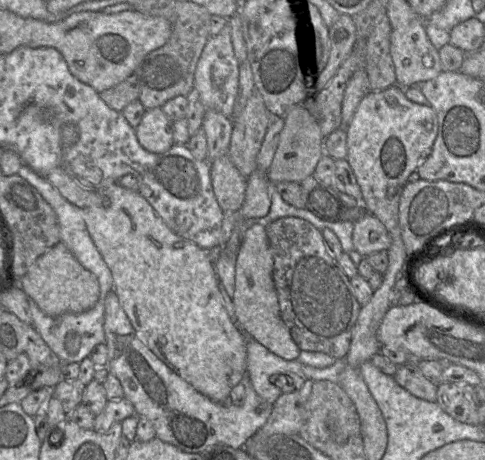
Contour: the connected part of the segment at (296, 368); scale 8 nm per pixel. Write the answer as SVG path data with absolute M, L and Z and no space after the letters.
M252 338L246 341L246 353L250 381L256 393L270 405L274 405L282 394L277 387L278 375L294 373L314 382L327 380L338 383L339 376L346 366L345 359L336 360L326 368L312 367L298 360L284 360Z

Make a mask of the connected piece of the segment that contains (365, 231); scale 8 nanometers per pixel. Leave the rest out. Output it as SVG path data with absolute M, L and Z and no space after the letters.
M366 212L354 223L352 240L354 250L363 257L376 252L387 251L391 244L386 227L370 212Z

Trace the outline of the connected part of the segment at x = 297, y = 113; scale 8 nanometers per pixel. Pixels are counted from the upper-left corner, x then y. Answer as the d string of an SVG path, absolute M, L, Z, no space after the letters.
M301 103L296 104L284 115L284 125L280 132L278 146L266 177L268 181L274 183L280 181L300 183L306 177L313 175L324 152L324 137L318 119L314 118Z

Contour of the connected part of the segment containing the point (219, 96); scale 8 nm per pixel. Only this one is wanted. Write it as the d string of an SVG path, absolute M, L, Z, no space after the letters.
M226 23L216 35L209 36L196 64L194 88L206 109L214 109L226 117L231 117L238 92L239 63L233 50L231 27Z

